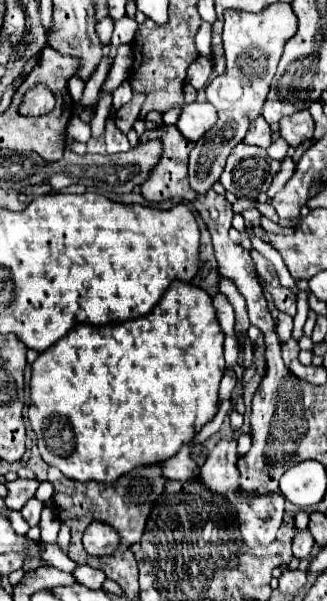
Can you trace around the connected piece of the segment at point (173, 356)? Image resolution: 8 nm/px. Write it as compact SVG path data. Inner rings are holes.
M174 280L166 292L162 294L160 302L148 312L146 316L128 320L128 322L112 322L104 326L92 326L92 324L76 324L62 340L58 340L56 346L48 348L44 354L40 352L38 358L32 362L32 378L30 378L30 408L28 408L28 420L32 424L32 430L38 436L38 448L44 462L58 468L64 476L88 482L114 482L124 472L130 472L136 466L142 464L154 464L164 462L172 458L184 442L190 442L200 428L214 418L218 412L218 386L224 376L226 364L224 364L224 332L220 330L220 324L216 320L216 310L212 306L212 298L208 292L204 292L200 286L184 280Z

